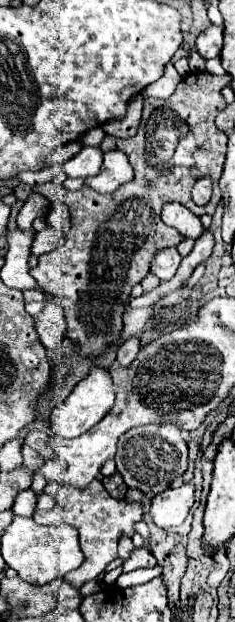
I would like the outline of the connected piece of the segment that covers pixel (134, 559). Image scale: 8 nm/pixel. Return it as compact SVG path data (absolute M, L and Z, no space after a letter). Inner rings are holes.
M141 547L141 549L133 549L129 559L123 563L123 573L129 573L129 571L141 569L141 567L155 567L155 565L157 565L157 561L151 555L151 551Z

